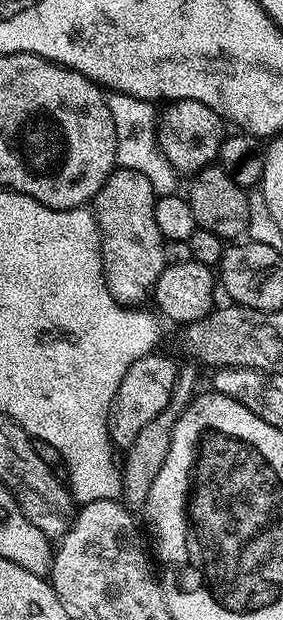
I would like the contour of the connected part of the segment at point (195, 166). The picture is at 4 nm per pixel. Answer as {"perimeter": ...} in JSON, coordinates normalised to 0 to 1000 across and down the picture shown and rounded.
{"perimeter":[[[643,158],[597,163],[583,171],[594,173],[569,176],[558,184],[551,232],[625,282],[689,284],[774,256],[799,221],[795,192],[763,184],[756,174],[728,174],[728,168],[700,161]]]}

